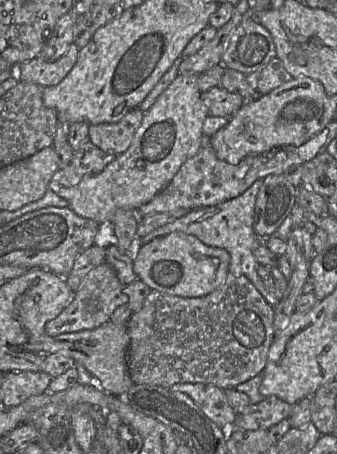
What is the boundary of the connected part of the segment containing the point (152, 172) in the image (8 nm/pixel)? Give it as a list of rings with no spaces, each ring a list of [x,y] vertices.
[[[199,74],[178,75],[159,95],[143,120],[128,149],[117,155],[97,175],[85,175],[73,187],[61,187],[51,181],[51,187],[69,203],[77,215],[94,220],[113,234],[112,220],[118,209],[136,210],[164,189],[182,164],[196,155],[203,145],[203,124],[208,108],[198,87]]]

